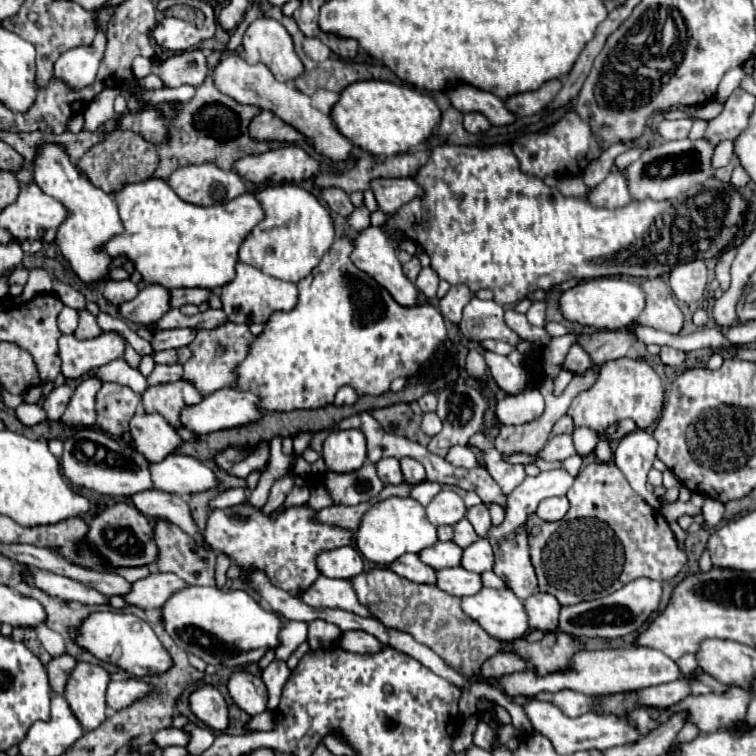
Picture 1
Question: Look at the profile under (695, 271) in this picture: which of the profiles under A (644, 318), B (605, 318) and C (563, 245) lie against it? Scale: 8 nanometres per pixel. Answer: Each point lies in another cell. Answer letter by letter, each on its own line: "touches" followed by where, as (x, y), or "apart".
A: touches (671, 290)
B: apart
C: touches (686, 262)

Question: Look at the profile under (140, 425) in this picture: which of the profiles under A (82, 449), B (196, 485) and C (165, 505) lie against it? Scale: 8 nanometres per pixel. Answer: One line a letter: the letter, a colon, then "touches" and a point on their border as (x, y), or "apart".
A: touches (140, 453)
B: touches (162, 459)
C: apart

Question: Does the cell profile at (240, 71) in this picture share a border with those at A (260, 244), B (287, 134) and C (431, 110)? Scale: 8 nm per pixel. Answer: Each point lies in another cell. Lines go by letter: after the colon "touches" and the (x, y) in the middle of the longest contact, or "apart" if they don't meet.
A: apart
B: touches (286, 122)
C: touches (342, 133)

